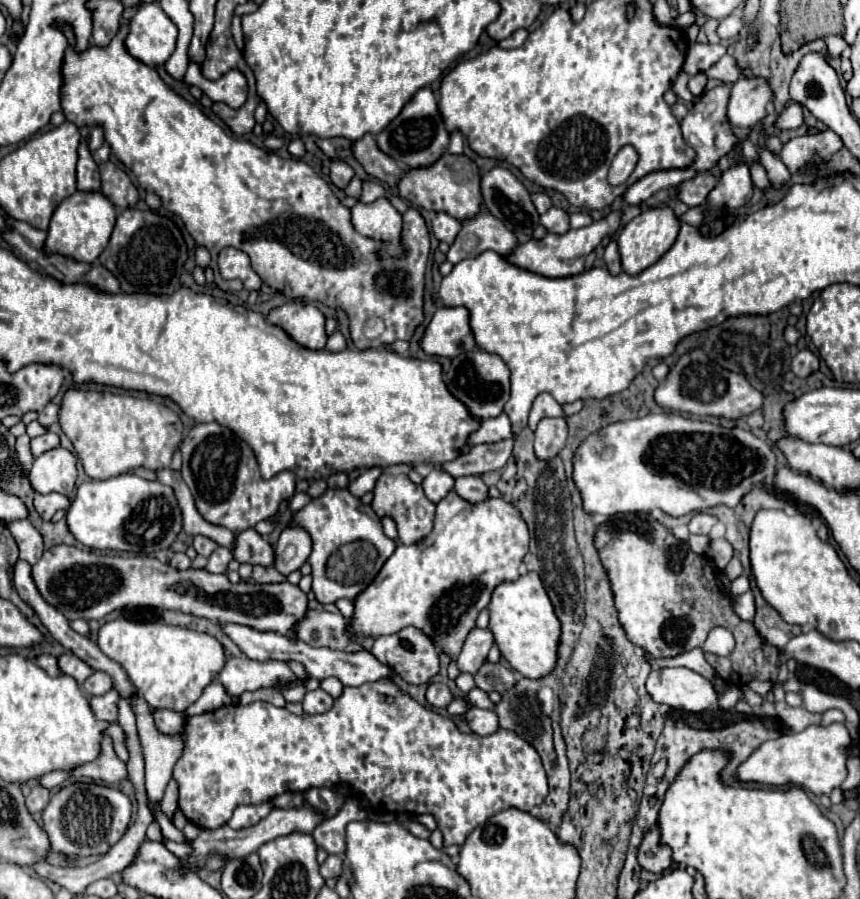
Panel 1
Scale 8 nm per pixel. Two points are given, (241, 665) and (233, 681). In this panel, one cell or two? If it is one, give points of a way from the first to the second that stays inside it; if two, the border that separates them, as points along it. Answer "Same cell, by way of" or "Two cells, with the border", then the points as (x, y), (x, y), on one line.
Same cell, by way of (248, 674)

